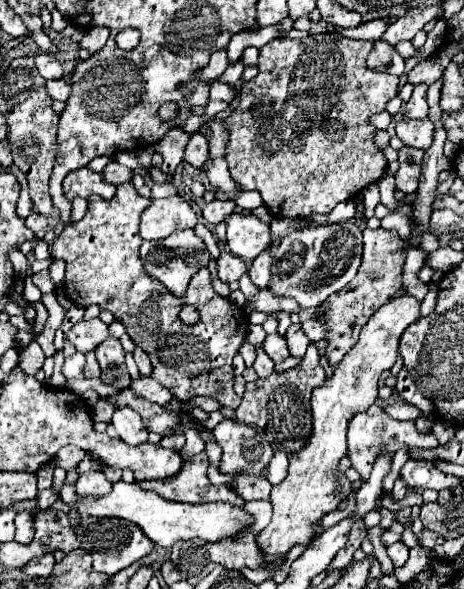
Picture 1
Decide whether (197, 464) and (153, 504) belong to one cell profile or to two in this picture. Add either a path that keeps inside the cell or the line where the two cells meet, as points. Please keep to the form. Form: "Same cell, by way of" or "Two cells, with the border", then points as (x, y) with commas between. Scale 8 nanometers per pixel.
Two cells, with the border (134, 483), (146, 491), (156, 491), (161, 497), (169, 501), (188, 503), (190, 505), (201, 505), (206, 502), (227, 502), (235, 507), (243, 508)

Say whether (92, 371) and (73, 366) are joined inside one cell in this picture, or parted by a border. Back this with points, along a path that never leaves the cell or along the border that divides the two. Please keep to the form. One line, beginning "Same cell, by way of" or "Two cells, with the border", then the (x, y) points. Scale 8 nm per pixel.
Two cells, with the border (85, 354), (85, 359), (87, 360), (87, 362), (85, 363), (85, 368), (83, 369), (85, 378)

